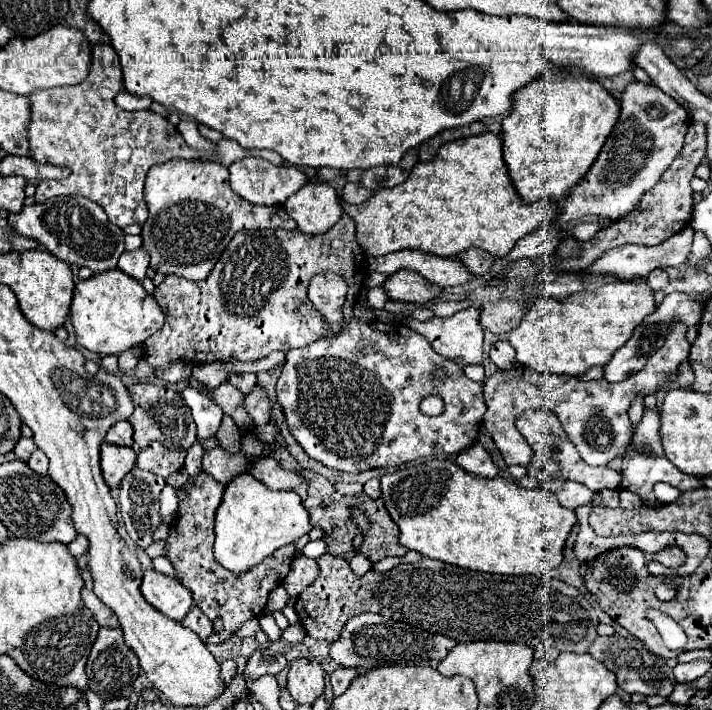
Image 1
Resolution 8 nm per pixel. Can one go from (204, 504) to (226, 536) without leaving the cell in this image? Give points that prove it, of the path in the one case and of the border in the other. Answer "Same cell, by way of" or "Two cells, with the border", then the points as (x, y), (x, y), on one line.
Two cells, with the border (226, 484), (221, 505), (219, 505), (215, 517), (215, 559), (227, 571), (235, 575), (242, 575), (280, 548)

